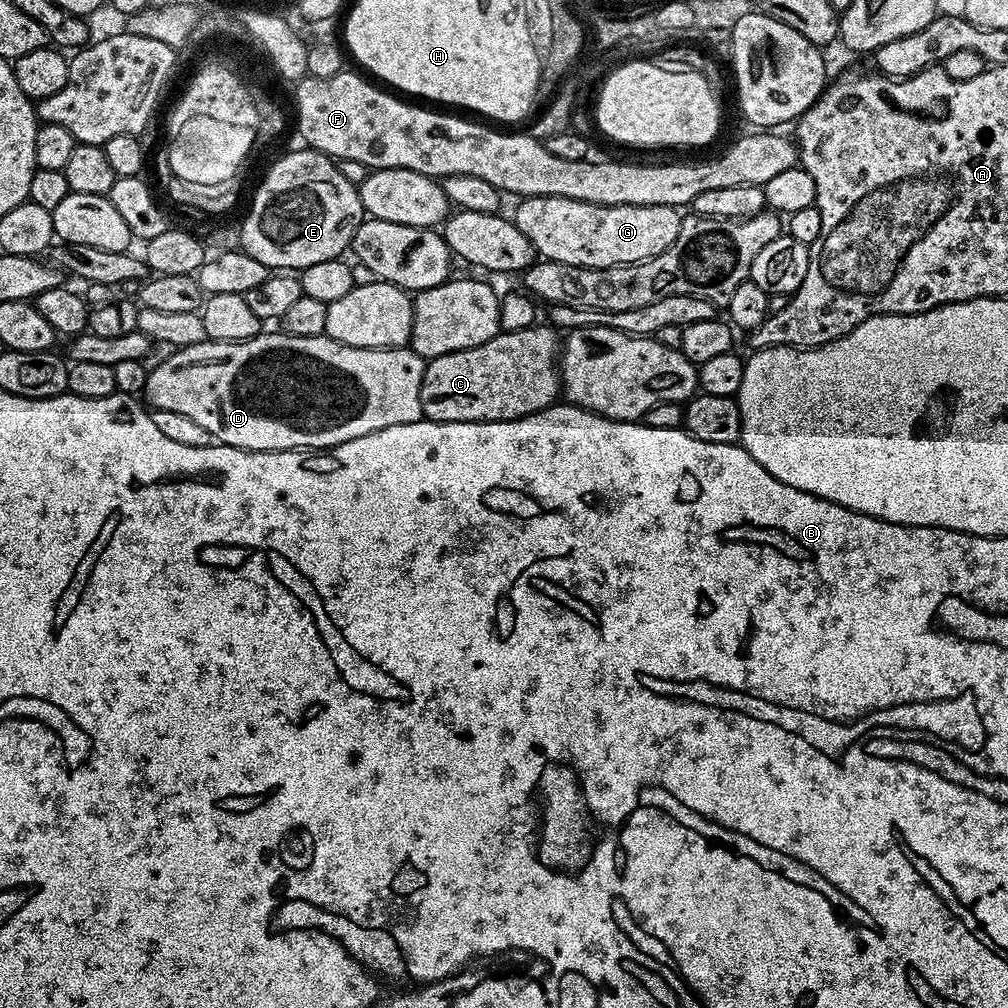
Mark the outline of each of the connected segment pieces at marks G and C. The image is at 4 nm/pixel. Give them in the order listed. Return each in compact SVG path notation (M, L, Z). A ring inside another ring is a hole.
M526 196L519 201L514 222L526 238L536 248L537 253L545 260L566 262L570 266L583 268L609 268L619 264L640 264L643 260L654 258L665 252L678 238L681 213L670 206L602 206L587 204L561 196Z
M544 322L517 332L500 331L482 346L433 356L425 363L420 387L424 416L429 420L521 420L557 403L562 392L558 353L562 347L557 329Z

